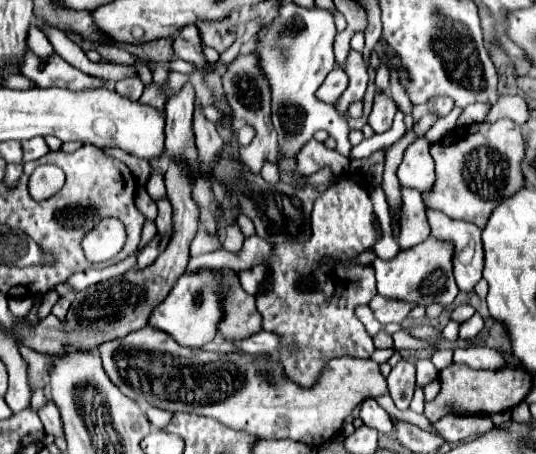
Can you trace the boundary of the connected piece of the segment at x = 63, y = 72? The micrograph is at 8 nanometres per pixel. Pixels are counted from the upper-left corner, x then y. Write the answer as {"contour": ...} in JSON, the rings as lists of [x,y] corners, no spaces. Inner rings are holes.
{"contour":[[[29,48],[25,50],[23,62],[19,64],[19,72],[27,76],[37,86],[49,88],[49,86],[61,86],[69,90],[83,90],[83,88],[97,88],[105,82],[99,78],[93,78],[89,74],[83,74],[69,62],[65,62],[59,54],[53,54],[53,60],[41,60],[39,56],[33,56]]]}

